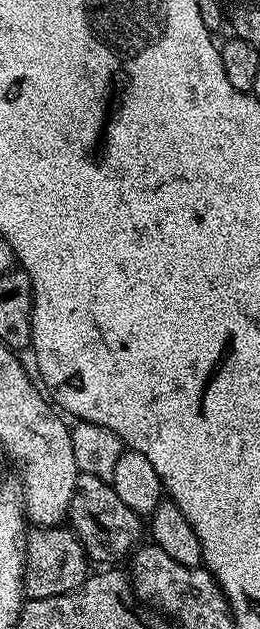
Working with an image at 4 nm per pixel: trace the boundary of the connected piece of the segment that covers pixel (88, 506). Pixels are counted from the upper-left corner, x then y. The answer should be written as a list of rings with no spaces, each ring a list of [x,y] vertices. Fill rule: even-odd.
[[[78,473],[77,487],[73,493],[73,499],[69,505],[68,525],[74,534],[80,538],[81,543],[85,545],[85,553],[89,555],[94,563],[105,562],[101,564],[117,564],[122,560],[128,559],[138,546],[142,545],[141,530],[143,534],[143,518],[131,508],[127,508],[127,504],[123,504],[123,500],[119,500],[119,496],[115,496],[112,485],[106,479],[99,476],[91,476],[90,474]]]

